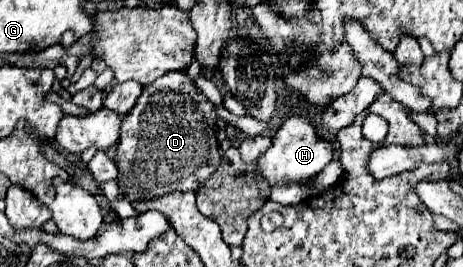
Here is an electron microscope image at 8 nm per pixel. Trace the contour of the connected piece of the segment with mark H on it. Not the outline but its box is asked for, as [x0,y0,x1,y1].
[258,116,334,184]

